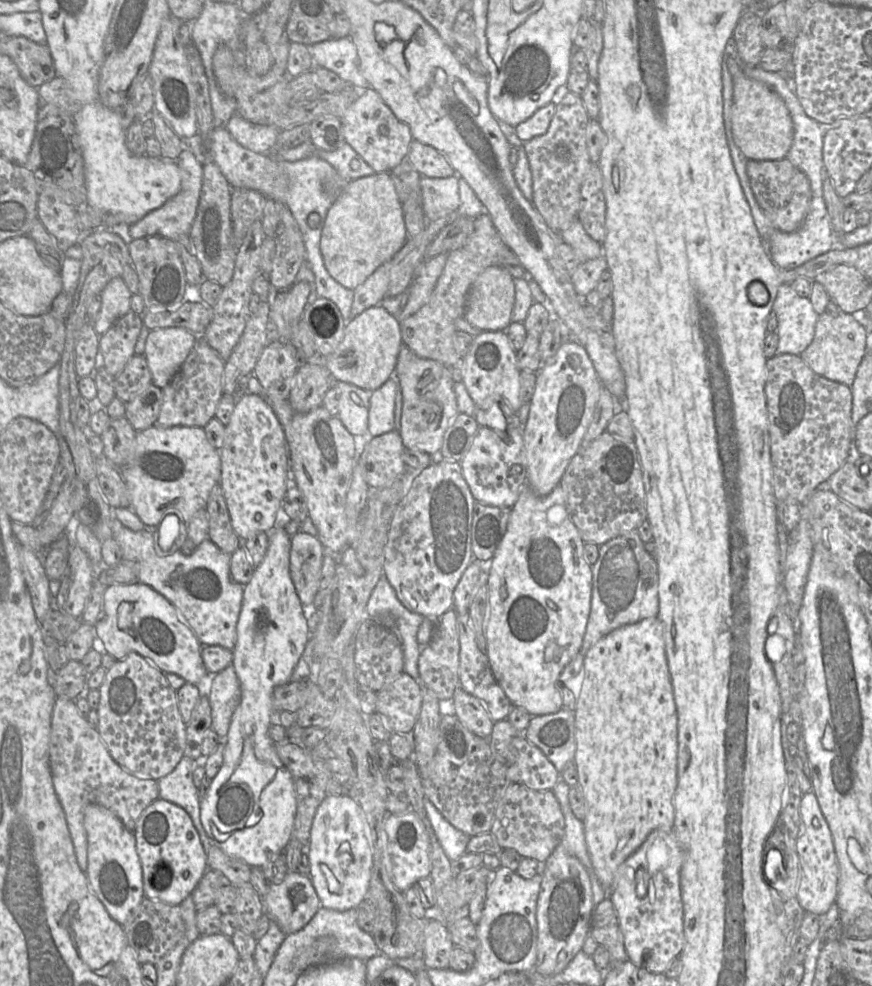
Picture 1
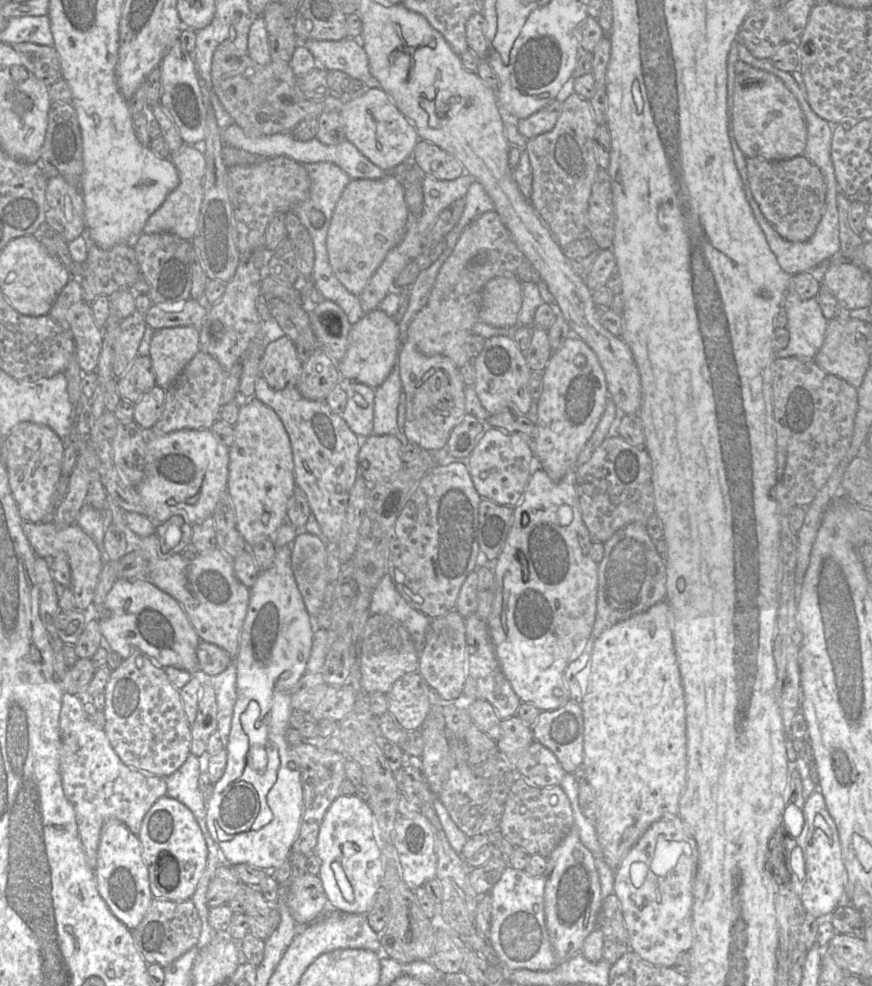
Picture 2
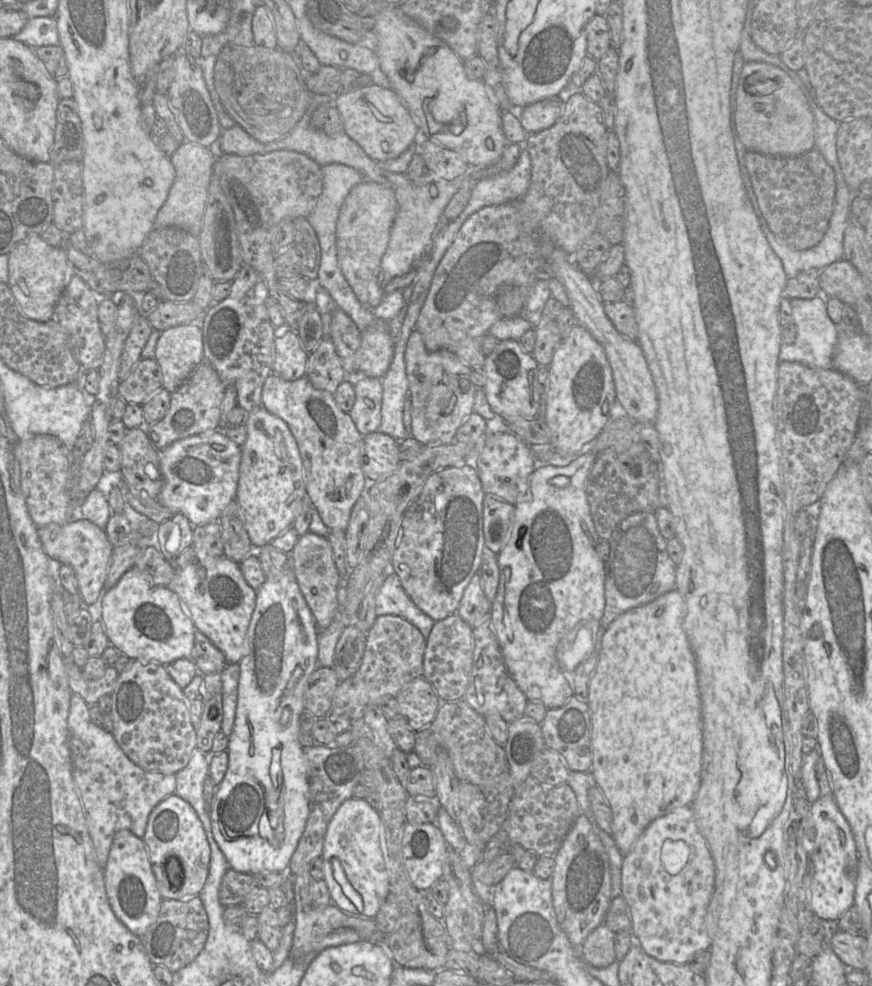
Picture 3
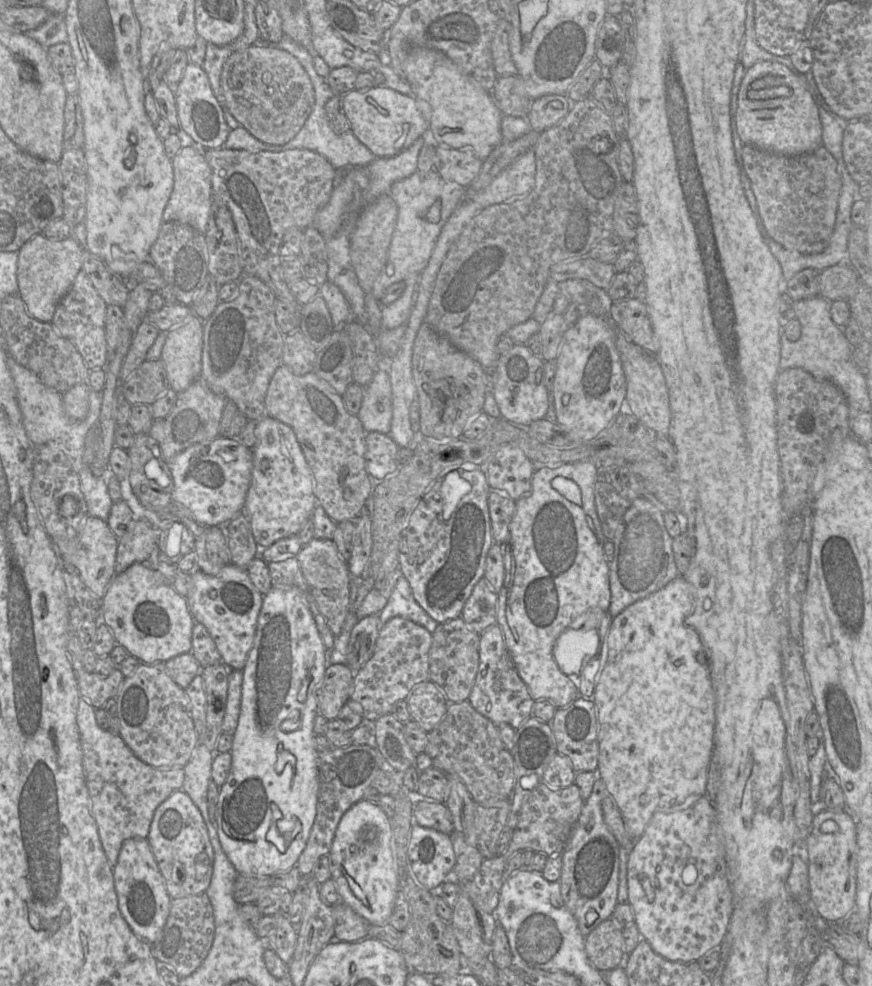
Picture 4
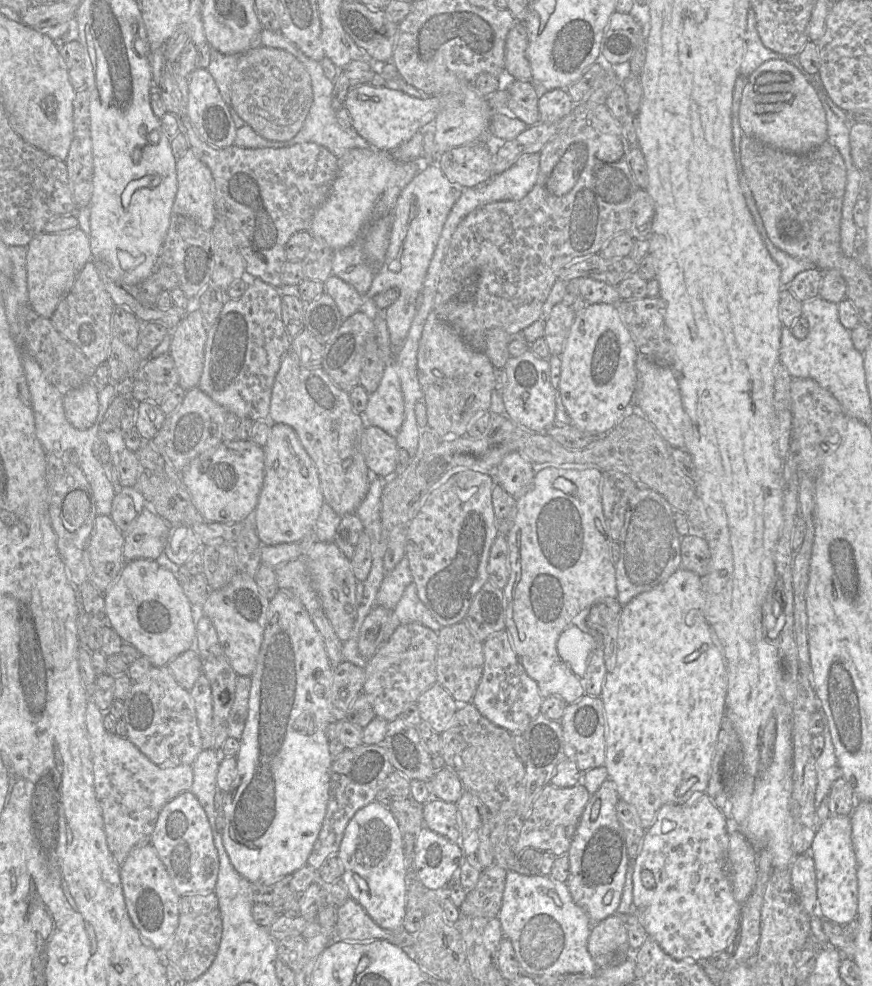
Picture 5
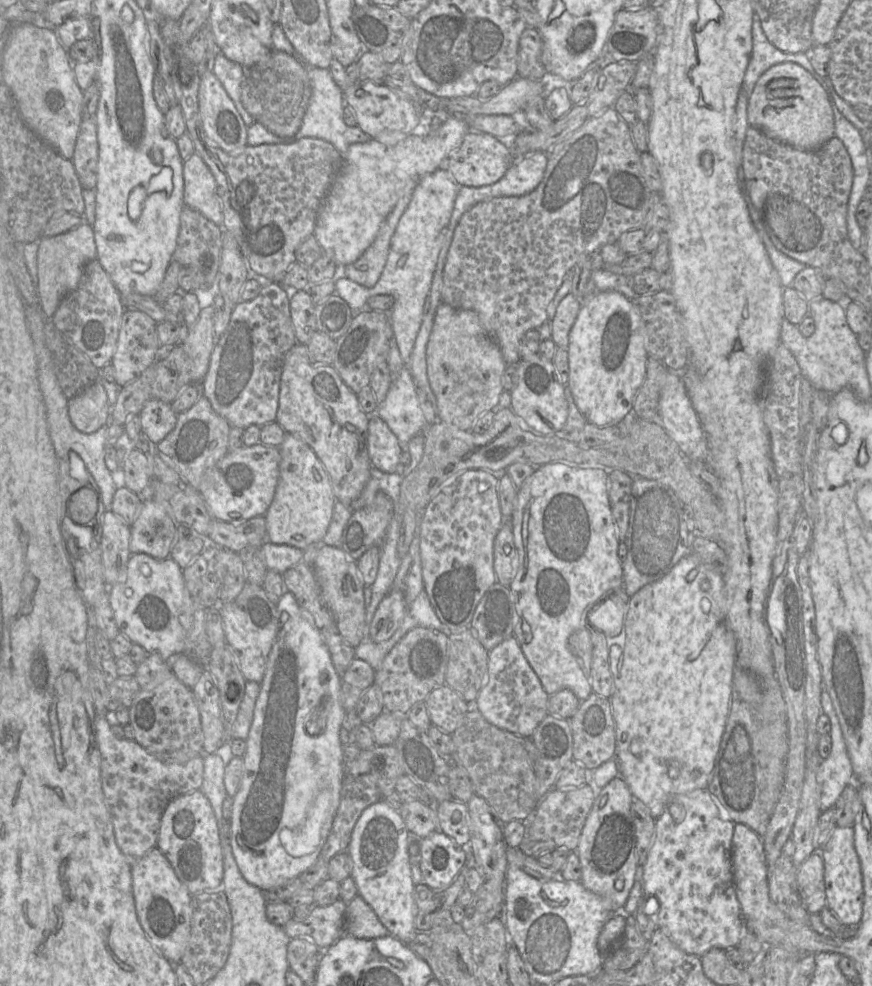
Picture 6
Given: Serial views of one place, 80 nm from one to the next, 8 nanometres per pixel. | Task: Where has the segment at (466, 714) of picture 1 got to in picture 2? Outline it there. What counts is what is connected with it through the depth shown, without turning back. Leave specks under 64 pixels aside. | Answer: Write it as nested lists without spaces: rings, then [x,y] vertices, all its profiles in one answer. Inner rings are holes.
[[[464,695],[455,700],[454,705],[465,708],[474,724],[490,738],[497,741],[501,736],[501,719],[494,708],[483,700],[469,700]]]

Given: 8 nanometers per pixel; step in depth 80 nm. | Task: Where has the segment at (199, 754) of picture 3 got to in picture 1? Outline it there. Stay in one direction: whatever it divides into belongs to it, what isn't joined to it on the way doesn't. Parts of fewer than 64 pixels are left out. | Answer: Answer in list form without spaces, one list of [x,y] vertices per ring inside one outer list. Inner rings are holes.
[[[183,757],[175,769],[165,777],[157,780],[159,798],[169,801],[183,808],[198,831],[200,840],[207,852],[211,846],[207,845],[205,830],[200,819],[200,790],[195,787],[192,774],[197,762],[189,757]]]

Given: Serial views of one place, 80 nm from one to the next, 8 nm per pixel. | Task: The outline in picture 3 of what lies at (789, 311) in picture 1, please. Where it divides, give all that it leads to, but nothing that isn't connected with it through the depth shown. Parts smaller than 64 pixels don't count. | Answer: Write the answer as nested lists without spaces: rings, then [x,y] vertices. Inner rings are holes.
[[[817,295],[812,299],[790,298],[790,305],[797,336],[792,344],[781,344],[779,362],[798,362],[812,368],[833,369],[839,328],[828,316],[826,297]]]

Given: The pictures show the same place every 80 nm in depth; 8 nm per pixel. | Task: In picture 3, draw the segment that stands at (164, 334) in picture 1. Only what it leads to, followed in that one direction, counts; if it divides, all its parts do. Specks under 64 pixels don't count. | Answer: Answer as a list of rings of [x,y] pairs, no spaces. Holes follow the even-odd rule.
[[[184,324],[161,331],[155,360],[163,376],[163,388],[176,391],[204,359],[203,331],[197,324]]]

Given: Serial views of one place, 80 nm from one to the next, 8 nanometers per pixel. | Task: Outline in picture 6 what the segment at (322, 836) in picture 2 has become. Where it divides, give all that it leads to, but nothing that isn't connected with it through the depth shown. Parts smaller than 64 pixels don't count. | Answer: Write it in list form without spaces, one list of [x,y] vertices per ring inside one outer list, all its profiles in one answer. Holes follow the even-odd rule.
[[[381,800],[362,812],[347,848],[353,861],[351,877],[359,896],[370,905],[389,933],[403,943],[411,942],[418,933],[414,926],[417,907],[407,837],[408,829],[400,812]]]

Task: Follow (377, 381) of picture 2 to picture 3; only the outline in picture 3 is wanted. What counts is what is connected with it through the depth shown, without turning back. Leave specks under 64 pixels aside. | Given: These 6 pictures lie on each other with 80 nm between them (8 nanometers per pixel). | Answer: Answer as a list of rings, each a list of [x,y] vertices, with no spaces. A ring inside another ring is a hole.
[[[376,321],[362,332],[360,347],[356,353],[355,370],[369,378],[382,379],[387,374],[395,352],[387,324]]]

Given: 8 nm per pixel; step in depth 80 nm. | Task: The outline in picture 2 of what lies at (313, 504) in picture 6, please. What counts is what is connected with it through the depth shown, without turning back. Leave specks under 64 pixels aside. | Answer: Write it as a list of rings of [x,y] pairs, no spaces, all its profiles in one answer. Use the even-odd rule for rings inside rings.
[[[256,397],[240,405],[237,422],[231,426],[234,429],[234,442],[228,447],[227,493],[233,502],[237,530],[248,547],[252,547],[262,540],[273,538],[287,521],[287,505],[296,488],[292,447],[280,417]]]

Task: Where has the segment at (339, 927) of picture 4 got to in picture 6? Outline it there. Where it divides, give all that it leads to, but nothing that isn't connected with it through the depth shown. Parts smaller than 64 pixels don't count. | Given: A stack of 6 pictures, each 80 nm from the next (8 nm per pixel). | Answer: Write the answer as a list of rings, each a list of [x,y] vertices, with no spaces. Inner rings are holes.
[[[359,895],[347,903],[345,931],[346,935],[359,939],[374,939],[390,934],[374,910]]]

